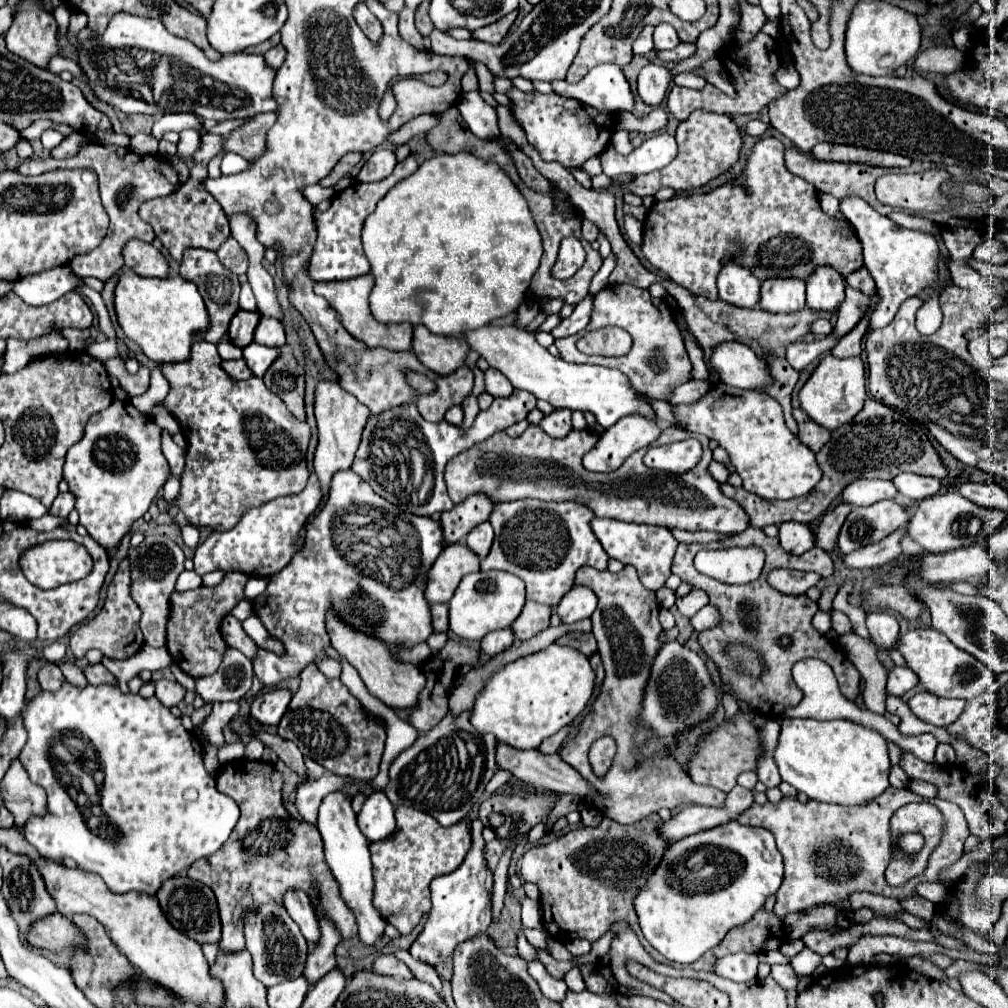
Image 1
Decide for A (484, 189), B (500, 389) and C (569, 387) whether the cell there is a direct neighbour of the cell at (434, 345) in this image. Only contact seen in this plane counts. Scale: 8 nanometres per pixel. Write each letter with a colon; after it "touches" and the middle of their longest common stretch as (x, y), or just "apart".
A: touches (436, 333)
B: apart
C: touches (467, 342)

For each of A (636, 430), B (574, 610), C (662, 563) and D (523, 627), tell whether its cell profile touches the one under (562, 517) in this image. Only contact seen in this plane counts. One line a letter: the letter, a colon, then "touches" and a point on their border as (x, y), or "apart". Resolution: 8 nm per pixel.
A: apart
B: touches (562, 595)
C: touches (597, 538)
D: touches (540, 603)

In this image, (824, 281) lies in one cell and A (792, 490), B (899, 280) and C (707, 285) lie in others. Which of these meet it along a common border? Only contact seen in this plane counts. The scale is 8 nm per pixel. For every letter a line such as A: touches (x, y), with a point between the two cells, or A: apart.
A: apart
B: apart
C: touches (830, 268)

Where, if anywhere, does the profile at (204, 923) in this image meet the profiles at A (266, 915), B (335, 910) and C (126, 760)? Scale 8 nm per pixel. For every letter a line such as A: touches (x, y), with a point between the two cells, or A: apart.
A: apart
B: touches (215, 899)
C: touches (167, 880)

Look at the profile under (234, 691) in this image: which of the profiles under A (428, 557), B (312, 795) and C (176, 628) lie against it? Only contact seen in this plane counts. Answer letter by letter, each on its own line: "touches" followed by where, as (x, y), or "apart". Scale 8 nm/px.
A: touches (252, 667)
B: apart
C: touches (217, 668)

